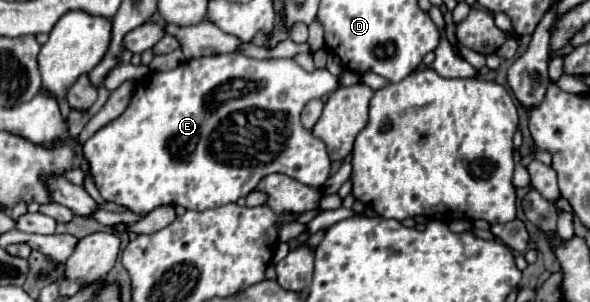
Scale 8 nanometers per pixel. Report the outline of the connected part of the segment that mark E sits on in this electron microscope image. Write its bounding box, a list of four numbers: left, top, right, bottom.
[83,53,339,213]

